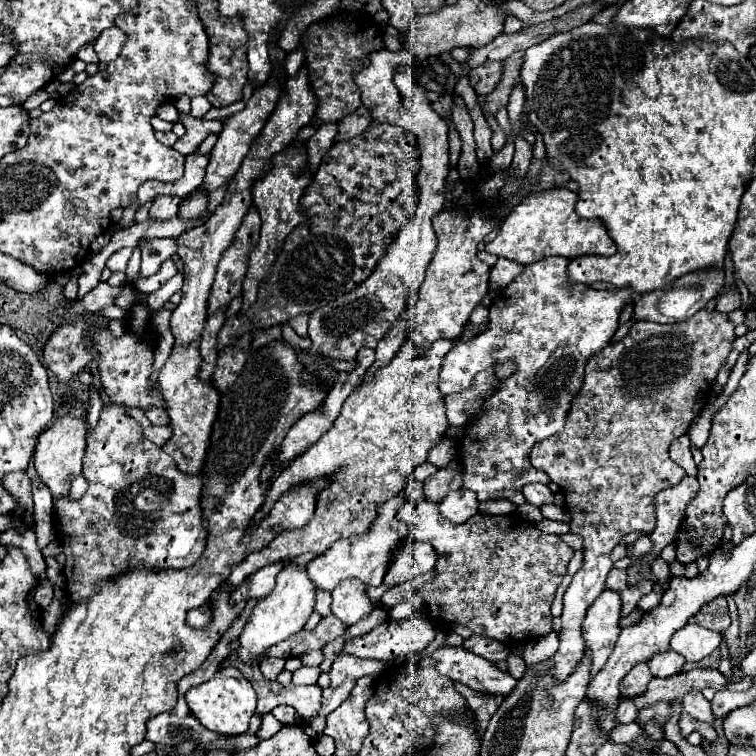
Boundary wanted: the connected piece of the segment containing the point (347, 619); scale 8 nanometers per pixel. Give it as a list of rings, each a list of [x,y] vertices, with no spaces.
[[[357,578],[341,580],[331,596],[331,612],[347,626],[353,626],[373,610],[373,602],[365,592],[365,584],[361,584],[361,580]]]

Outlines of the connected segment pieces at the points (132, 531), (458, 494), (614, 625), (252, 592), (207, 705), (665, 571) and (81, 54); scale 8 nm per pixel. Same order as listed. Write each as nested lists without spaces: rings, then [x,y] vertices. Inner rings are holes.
[[[103,406],[97,426],[87,432],[81,474],[89,482],[89,488],[79,500],[73,500],[69,494],[53,500],[55,536],[59,536],[67,556],[63,576],[71,602],[89,598],[95,592],[97,580],[117,576],[127,570],[129,564],[145,564],[149,570],[165,570],[187,568],[201,558],[207,542],[203,528],[189,554],[169,556],[157,540],[157,520],[183,520],[185,516],[187,520],[199,518],[197,494],[201,492],[203,482],[199,476],[185,476],[177,470],[169,454],[145,440],[141,424],[129,416],[125,406]]]
[[[461,488],[461,490],[449,492],[441,500],[439,508],[441,508],[441,514],[445,518],[449,518],[455,524],[461,524],[461,522],[467,522],[471,516],[475,516],[479,512],[479,500],[477,500],[477,494]]]
[[[605,588],[595,600],[595,604],[591,604],[587,610],[583,622],[583,638],[585,646],[591,650],[591,676],[595,676],[603,668],[605,660],[609,658],[609,652],[613,650],[613,644],[617,642],[617,636],[621,632],[619,612],[619,592],[609,588]]]
[[[273,562],[265,568],[259,568],[257,572],[249,574],[247,580],[231,592],[231,604],[237,604],[237,602],[249,600],[249,598],[261,600],[265,594],[269,594],[273,590],[275,576],[281,572],[283,566],[285,566],[285,562]]]
[[[235,668],[219,670],[211,680],[203,682],[197,688],[191,688],[185,694],[185,700],[187,700],[191,714],[201,722],[201,726],[209,728],[211,732],[219,732],[223,736],[245,734],[249,730],[249,718],[255,714],[253,686]],[[231,716],[233,716],[233,720],[231,720]]]
[[[661,556],[653,558],[653,562],[655,562],[655,564],[651,566],[651,570],[653,570],[653,572],[659,576],[659,578],[661,578],[657,584],[659,584],[659,586],[665,586],[665,578],[669,576],[669,564],[667,564],[667,562],[665,562]]]
[[[89,42],[89,44],[85,44],[85,46],[81,46],[79,48],[79,52],[75,54],[75,58],[79,58],[79,60],[83,60],[83,62],[93,62],[93,64],[99,64],[99,58],[97,58],[97,54],[95,54],[95,50],[93,50],[93,44]]]

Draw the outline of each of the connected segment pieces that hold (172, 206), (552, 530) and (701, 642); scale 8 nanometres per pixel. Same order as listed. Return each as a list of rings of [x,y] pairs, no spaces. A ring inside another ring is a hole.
[[[157,196],[149,210],[149,218],[153,218],[153,220],[173,218],[173,216],[177,216],[181,202],[183,202],[183,198],[179,198],[179,196]]]
[[[544,518],[541,522],[536,523],[535,527],[543,533],[561,535],[570,531],[569,524],[562,521],[553,521]]]
[[[685,624],[671,638],[671,646],[687,662],[699,662],[721,644],[721,634],[709,632],[697,624]]]

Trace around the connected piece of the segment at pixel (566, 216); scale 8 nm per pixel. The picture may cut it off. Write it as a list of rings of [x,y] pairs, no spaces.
[[[551,188],[541,190],[537,194],[529,194],[519,206],[513,208],[513,212],[507,214],[507,218],[501,222],[499,234],[489,244],[485,244],[485,250],[489,254],[515,260],[523,266],[547,256],[565,256],[571,260],[583,254],[613,254],[615,242],[611,240],[607,226],[601,220],[579,218],[573,208],[575,202],[577,194],[565,188]]]

